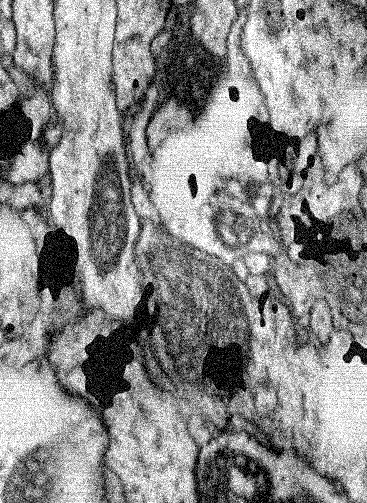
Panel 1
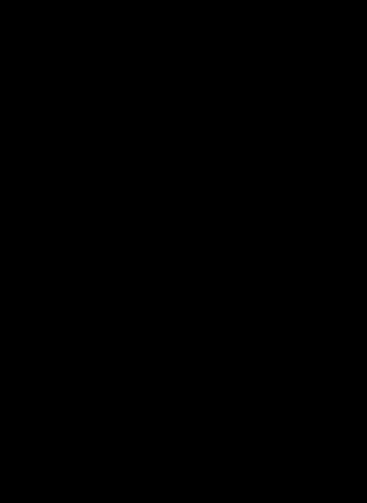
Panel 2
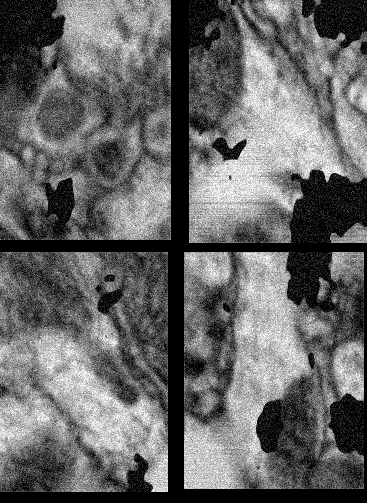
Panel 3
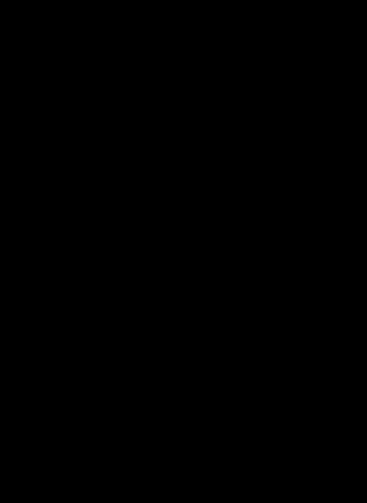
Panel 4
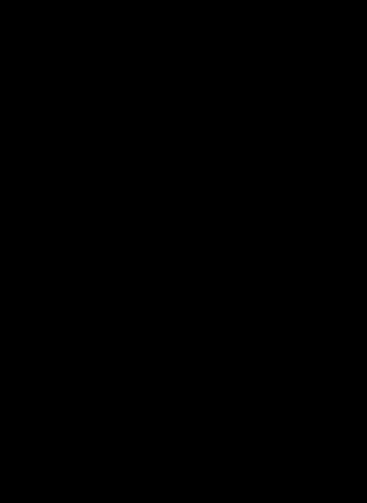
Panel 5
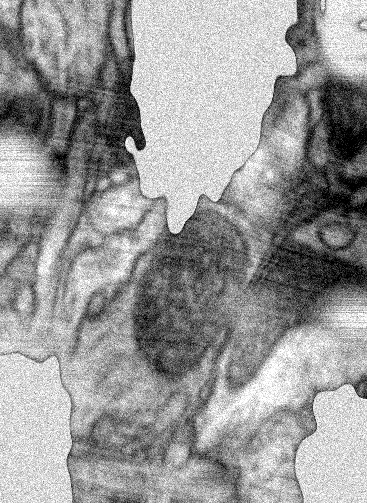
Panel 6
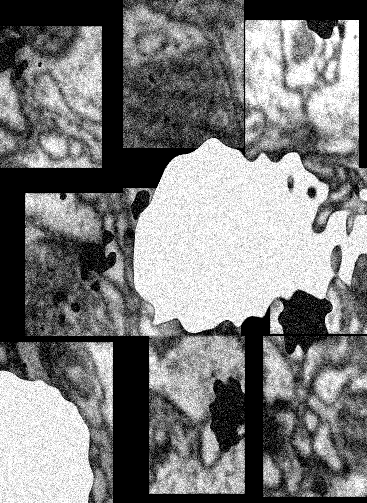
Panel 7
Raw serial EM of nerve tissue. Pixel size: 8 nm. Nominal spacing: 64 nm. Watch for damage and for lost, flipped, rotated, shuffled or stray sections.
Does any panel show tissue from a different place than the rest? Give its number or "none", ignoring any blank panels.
none

